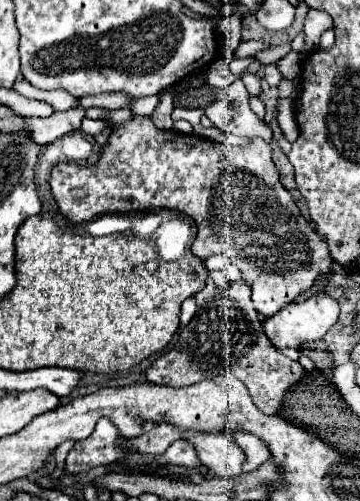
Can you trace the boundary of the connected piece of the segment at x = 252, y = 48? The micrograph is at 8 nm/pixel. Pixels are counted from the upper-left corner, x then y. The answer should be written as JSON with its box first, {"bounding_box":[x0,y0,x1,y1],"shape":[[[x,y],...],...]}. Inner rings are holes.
{"bounding_box":[228,41,272,63],"shape":[[[242,41],[242,43],[238,45],[238,49],[234,51],[234,55],[228,57],[228,63],[230,63],[232,59],[250,57],[250,55],[254,55],[254,53],[258,53],[258,51],[264,51],[264,49],[270,49],[270,47],[272,47],[272,45],[270,45],[270,43],[264,43],[264,41]]]}

